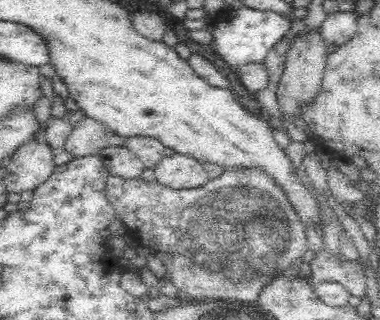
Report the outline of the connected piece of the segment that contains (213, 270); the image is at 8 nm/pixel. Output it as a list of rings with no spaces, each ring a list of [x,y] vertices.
[[[228,165],[228,167],[224,167],[224,171],[220,175],[209,178],[204,185],[187,190],[173,190],[161,186],[156,181],[145,183],[140,178],[124,179],[110,174],[106,178],[105,194],[114,208],[115,215],[126,222],[129,229],[128,236],[134,240],[135,244],[146,247],[152,254],[159,255],[166,269],[166,276],[178,290],[178,298],[195,298],[196,300],[233,298],[244,302],[257,302],[260,289],[276,274],[276,271],[290,267],[296,258],[303,256],[309,249],[304,223],[291,204],[286,188],[280,185],[278,180],[261,165],[246,165],[246,167]]]

